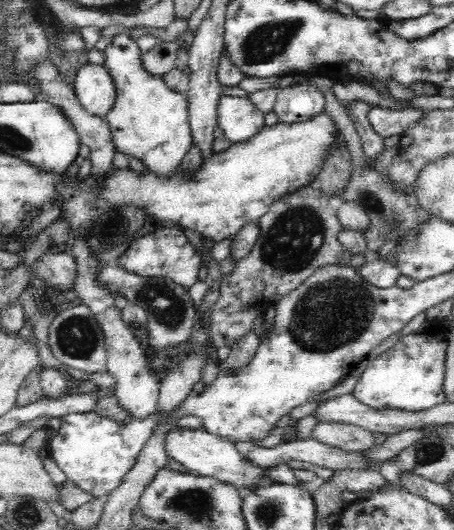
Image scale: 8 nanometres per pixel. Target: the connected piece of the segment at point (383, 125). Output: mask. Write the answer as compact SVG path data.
M398 106L398 109L371 108L368 120L374 131L382 138L400 135L405 129L421 122L426 112L412 107Z

